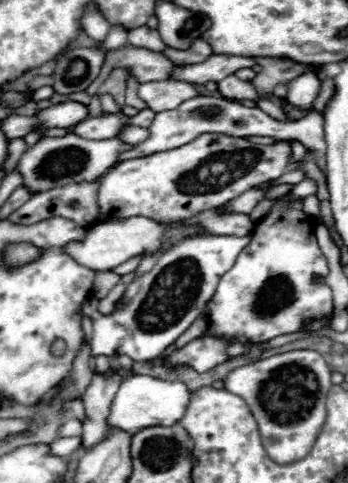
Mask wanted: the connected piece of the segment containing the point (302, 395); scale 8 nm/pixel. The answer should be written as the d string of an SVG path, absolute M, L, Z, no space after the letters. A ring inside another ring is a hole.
M292 350L240 366L224 378L224 390L244 398L252 416L260 424L262 444L268 456L278 464L304 458L324 424L326 394L332 386L330 368L322 354L314 350Z

